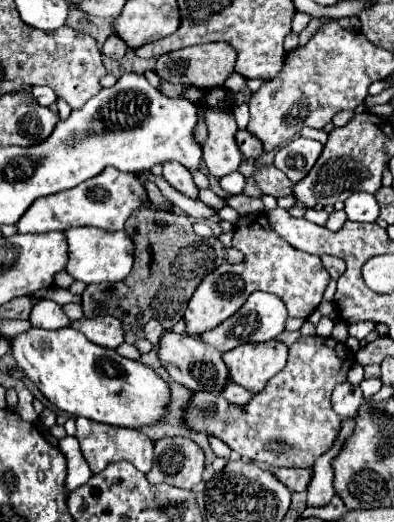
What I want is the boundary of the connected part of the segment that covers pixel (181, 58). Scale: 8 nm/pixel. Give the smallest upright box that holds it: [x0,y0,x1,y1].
[155,42,237,88]

